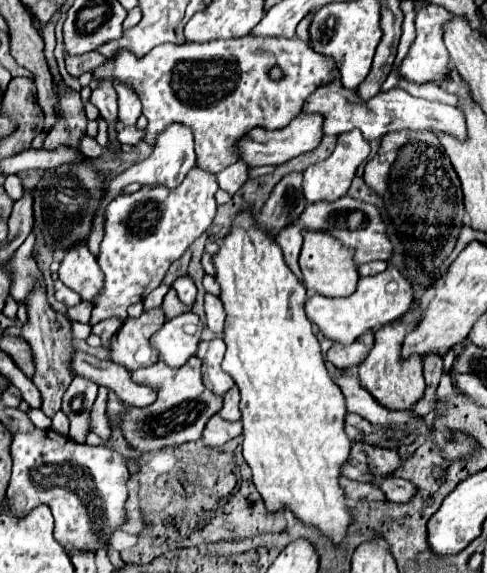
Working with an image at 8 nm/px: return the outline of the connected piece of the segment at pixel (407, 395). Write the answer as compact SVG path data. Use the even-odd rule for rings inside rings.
M420 309L412 311L414 321L404 323L404 321L394 321L386 325L384 329L376 331L376 341L368 357L358 365L358 377L364 389L386 409L392 411L406 411L412 409L424 395L424 377L422 377L422 359L418 355L412 355L410 359L400 359L400 349L404 337L416 327L416 321L420 317Z

